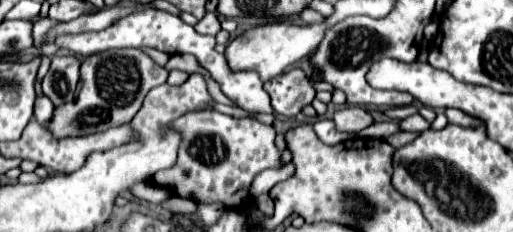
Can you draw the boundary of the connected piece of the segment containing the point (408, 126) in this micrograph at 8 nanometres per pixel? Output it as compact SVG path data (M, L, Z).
M414 114L414 116L408 116L406 120L402 120L400 128L406 132L424 132L430 128L430 122L426 122L420 114Z

